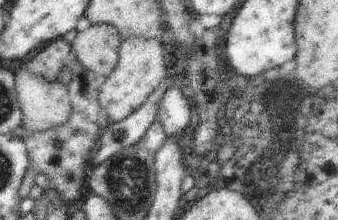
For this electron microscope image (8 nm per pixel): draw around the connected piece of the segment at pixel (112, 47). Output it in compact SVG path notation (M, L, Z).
M91 24L78 32L72 42L74 62L83 64L98 76L108 78L118 62L122 44L119 30L111 24Z

